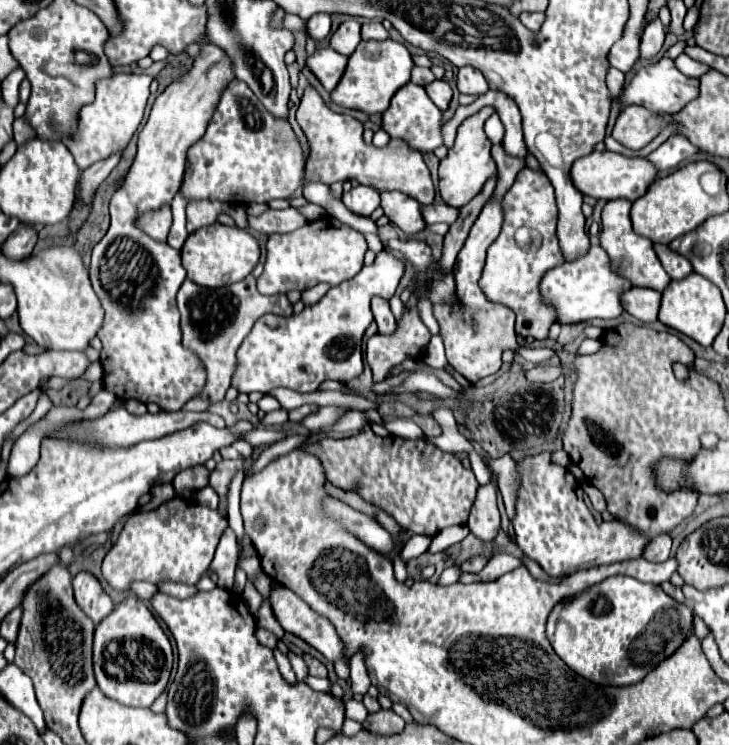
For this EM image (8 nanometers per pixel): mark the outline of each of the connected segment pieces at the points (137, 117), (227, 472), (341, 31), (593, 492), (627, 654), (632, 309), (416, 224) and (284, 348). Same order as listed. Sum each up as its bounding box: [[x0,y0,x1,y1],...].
[[65,73,153,169],[211,459,245,515],[329,19,361,57],[582,482,607,513],[547,575,693,685],[621,287,661,323],[381,191,425,233],[231,251,405,393]]

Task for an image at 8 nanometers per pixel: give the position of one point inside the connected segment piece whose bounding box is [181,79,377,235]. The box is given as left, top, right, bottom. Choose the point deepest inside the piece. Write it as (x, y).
(246, 156)

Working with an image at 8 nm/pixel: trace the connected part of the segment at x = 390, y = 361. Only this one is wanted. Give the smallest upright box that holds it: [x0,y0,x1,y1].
[367,293,431,381]

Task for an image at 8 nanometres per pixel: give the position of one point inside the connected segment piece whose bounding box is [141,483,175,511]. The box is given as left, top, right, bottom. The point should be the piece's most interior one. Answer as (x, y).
(160, 493)

